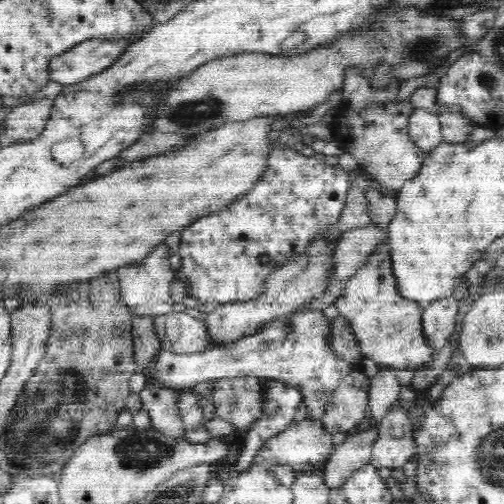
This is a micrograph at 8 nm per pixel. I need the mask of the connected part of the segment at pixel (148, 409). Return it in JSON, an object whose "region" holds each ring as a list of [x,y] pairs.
{"region":[[[150,385],[145,386],[139,393],[143,399],[143,409],[151,417],[151,427],[169,437],[182,440],[183,438],[179,438],[179,436],[185,432],[180,425],[180,417],[178,417],[178,409],[176,409],[178,390]]]}

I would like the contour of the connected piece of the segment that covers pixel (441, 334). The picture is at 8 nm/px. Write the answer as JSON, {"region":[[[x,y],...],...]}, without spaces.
{"region":[[[453,295],[441,296],[424,303],[424,333],[436,346],[442,348],[452,334],[458,316],[456,298]]]}

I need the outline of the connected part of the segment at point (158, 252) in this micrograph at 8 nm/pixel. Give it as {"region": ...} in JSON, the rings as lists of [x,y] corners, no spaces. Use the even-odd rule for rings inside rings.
{"region":[[[158,244],[152,247],[152,252],[147,254],[143,261],[127,265],[126,269],[117,275],[120,279],[121,299],[130,309],[133,317],[152,319],[173,311],[174,303],[170,298],[170,282],[175,278],[175,272],[168,262],[170,256],[170,247],[167,244]]]}

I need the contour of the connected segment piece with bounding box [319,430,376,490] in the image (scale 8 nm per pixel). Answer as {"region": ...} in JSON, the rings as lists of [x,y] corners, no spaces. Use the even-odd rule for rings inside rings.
{"region":[[[362,431],[357,436],[346,438],[342,444],[334,446],[325,462],[319,467],[322,481],[328,489],[344,487],[353,473],[370,465],[371,445],[376,440],[374,431]]]}

